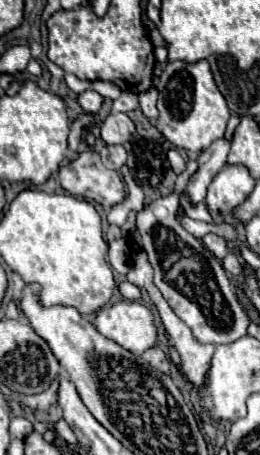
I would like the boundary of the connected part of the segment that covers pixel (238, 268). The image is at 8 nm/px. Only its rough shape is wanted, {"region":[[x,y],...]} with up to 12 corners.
{"region":[[234,252],[222,260],[226,272],[242,274],[242,264]]}

